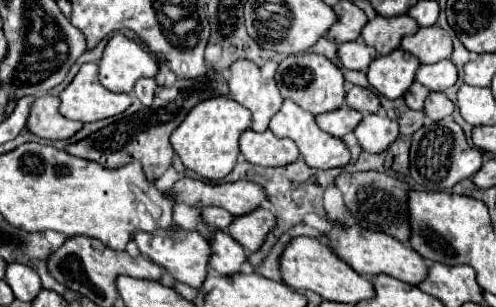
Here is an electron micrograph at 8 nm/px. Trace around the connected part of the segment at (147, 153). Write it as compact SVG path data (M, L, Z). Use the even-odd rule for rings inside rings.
M209 69L203 77L197 77L197 79L177 79L173 87L159 87L151 107L143 107L139 113L105 127L79 143L69 145L67 153L81 157L81 159L95 161L109 169L117 169L117 167L131 163L133 159L139 159L145 175L151 181L155 181L171 167L173 147L169 143L169 137L175 131L175 127L181 125L187 113L197 103L201 103L201 99L213 99L219 95L229 95L229 83L227 83L225 73Z

